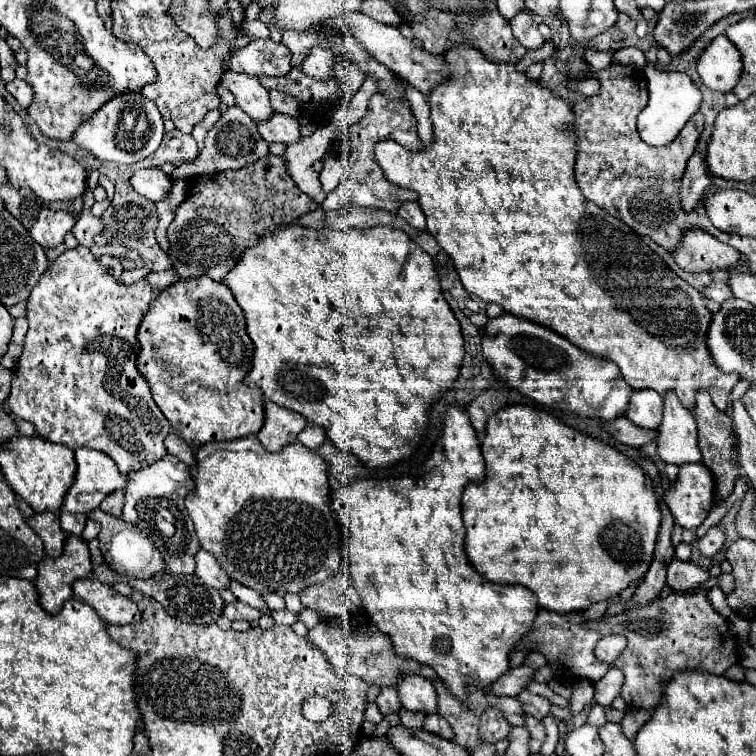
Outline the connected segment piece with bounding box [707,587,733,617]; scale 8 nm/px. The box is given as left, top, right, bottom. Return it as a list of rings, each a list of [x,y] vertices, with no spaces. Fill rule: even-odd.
[[[711,587],[707,591],[707,597],[709,597],[709,603],[713,605],[713,609],[717,609],[717,613],[721,613],[723,617],[729,617],[733,611],[727,607],[725,603],[725,593],[719,589],[719,587]]]

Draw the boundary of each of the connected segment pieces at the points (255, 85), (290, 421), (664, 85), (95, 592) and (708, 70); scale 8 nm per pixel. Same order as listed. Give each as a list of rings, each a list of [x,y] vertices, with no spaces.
[[[223,71],[219,77],[219,83],[225,85],[235,95],[237,107],[241,107],[251,119],[265,121],[273,113],[273,109],[269,105],[269,93],[259,83],[257,77],[247,77],[243,73],[233,73],[233,71]]]
[[[265,403],[265,423],[257,437],[267,451],[279,451],[283,445],[293,443],[305,427],[303,415],[275,403]]]
[[[653,63],[645,65],[645,77],[647,77],[649,103],[639,113],[637,129],[639,129],[639,135],[645,143],[649,143],[653,147],[667,145],[677,137],[677,133],[683,129],[683,125],[689,121],[689,117],[699,109],[701,91],[697,89],[697,85],[691,81],[691,77],[687,73],[659,69]]]
[[[87,577],[73,583],[73,593],[91,605],[109,625],[129,625],[141,619],[139,607],[129,597],[119,595],[111,585],[103,585]]]
[[[725,35],[715,37],[699,55],[697,71],[701,81],[713,89],[727,93],[739,81],[741,75],[741,55],[737,47],[727,41]]]

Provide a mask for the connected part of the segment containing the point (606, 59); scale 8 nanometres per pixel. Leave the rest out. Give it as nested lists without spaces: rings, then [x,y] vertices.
[[[585,45],[585,59],[590,66],[595,69],[605,69],[611,64],[611,59],[615,50],[597,51],[592,47]]]

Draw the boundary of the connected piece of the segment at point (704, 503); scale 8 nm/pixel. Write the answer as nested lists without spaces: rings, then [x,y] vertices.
[[[703,463],[681,465],[677,481],[663,499],[677,525],[697,529],[715,505],[715,477]]]

